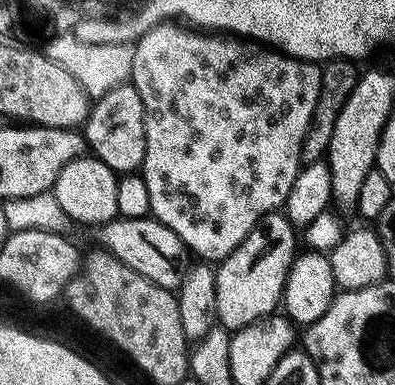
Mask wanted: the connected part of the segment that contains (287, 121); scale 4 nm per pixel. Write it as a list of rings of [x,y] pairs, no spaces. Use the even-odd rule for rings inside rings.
[[[174,20],[159,22],[151,30],[139,34],[133,43],[132,72],[129,81],[140,94],[143,101],[144,128],[147,134],[147,151],[140,167],[144,184],[148,184],[148,200],[150,214],[160,224],[172,228],[176,236],[186,246],[191,255],[199,254],[201,261],[206,264],[217,264],[240,244],[270,214],[281,211],[286,205],[292,184],[295,183],[302,162],[302,146],[306,143],[306,134],[312,129],[315,121],[314,109],[320,96],[322,87],[322,66],[317,62],[306,62],[302,58],[291,58],[290,55],[275,50],[265,44],[253,40],[243,40],[237,36],[227,36],[222,32],[199,32],[186,24],[179,24]]]

